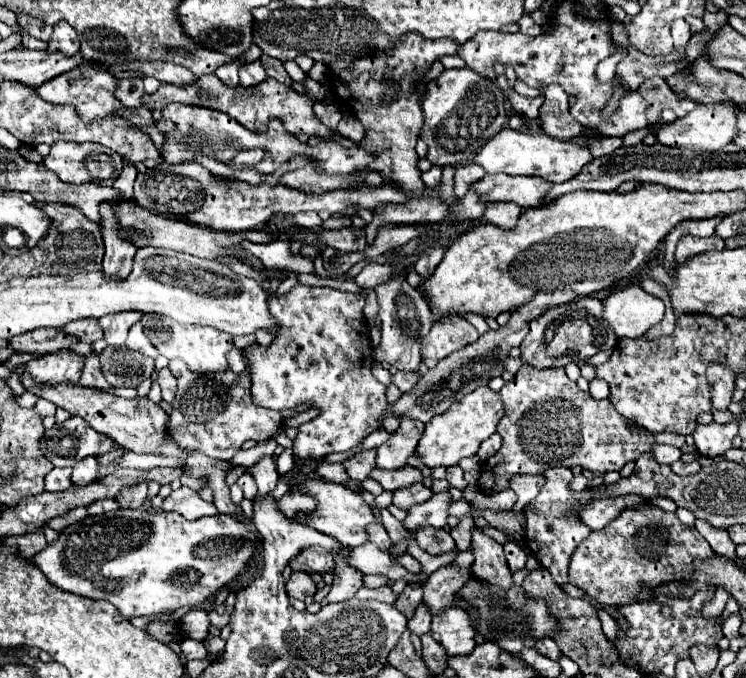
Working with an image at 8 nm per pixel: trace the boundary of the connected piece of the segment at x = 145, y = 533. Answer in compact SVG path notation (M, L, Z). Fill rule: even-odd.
M120 508L100 516L86 516L82 522L66 526L52 544L32 558L32 562L60 590L92 600L112 602L124 618L154 618L184 606L202 606L220 586L228 584L240 574L240 570L244 570L246 562L256 550L256 544L256 534L234 516L216 514L208 518L186 520L178 512Z

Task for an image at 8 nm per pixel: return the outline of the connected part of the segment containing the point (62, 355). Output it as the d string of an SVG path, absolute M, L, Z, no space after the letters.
M58 350L54 354L46 354L38 360L24 364L24 368L42 384L78 382L84 368L84 356L78 356L70 350Z

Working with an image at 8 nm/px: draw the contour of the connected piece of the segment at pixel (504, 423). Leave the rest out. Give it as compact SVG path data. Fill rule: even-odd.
M524 364L514 380L504 384L500 394L506 414L498 424L498 434L504 442L480 468L478 488L486 496L508 488L514 474L542 474L550 468L548 462L558 462L558 466L566 468L582 466L604 474L608 470L622 470L624 464L636 462L642 454L650 454L654 444L670 444L676 448L686 444L682 434L658 434L640 426L632 430L628 420L616 412L610 400L594 400L588 392L582 392L576 382L568 380L564 368L536 370L530 364Z

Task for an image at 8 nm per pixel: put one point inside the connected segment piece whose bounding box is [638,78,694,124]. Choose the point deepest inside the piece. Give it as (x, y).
(656, 92)

